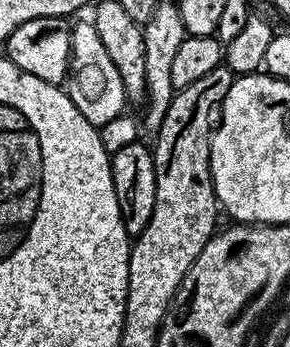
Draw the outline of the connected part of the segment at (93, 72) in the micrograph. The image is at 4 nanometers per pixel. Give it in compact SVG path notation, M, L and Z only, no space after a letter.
M91 20L73 21L71 28L66 93L74 108L78 108L78 112L82 112L82 116L86 116L86 120L90 120L92 126L99 128L110 124L110 120L121 117L125 113L124 105L129 105L130 99L122 88L122 76L118 76L118 64L110 60L95 24Z

